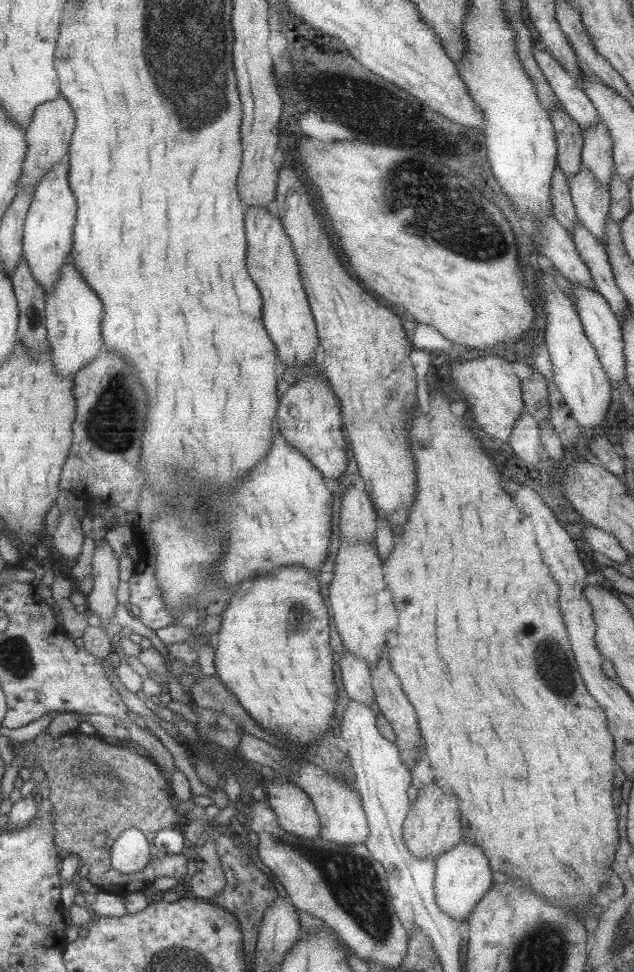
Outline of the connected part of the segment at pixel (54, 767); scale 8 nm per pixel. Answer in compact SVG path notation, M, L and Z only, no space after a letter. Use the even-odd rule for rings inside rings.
M45 730L41 731L33 740L16 743L10 740L11 752L17 756L22 756L23 766L30 772L41 768L48 782L48 799L53 805L51 812L52 818L52 839L58 849L66 850L69 854L77 855L82 864L88 867L86 878L97 886L101 891L109 894L124 896L127 893L144 890L156 878L167 876L181 879L186 875L186 857L176 854L161 853L154 846L155 834L162 828L174 828L179 822L180 815L175 813L175 806L178 802L171 799L171 787L169 780L160 768L145 758L131 752L121 745L111 745L103 741L103 738L93 735L83 734L81 731L72 730L61 733L59 737L52 738ZM126 828L138 828L150 844L150 862L144 866L140 872L122 875L110 865L110 848L116 836ZM96 832L104 832L105 838L102 847L97 848L92 843L92 838Z

